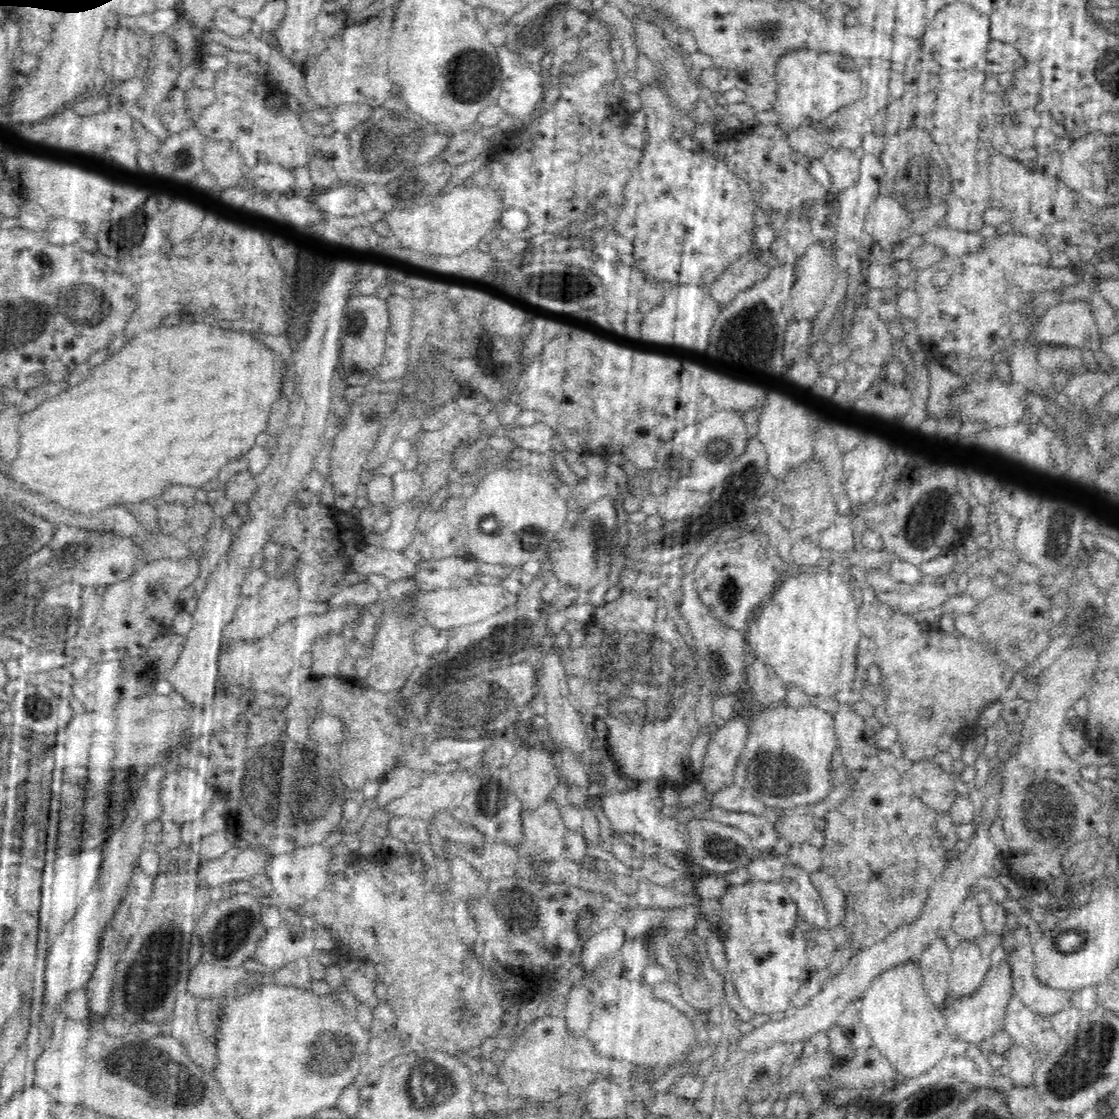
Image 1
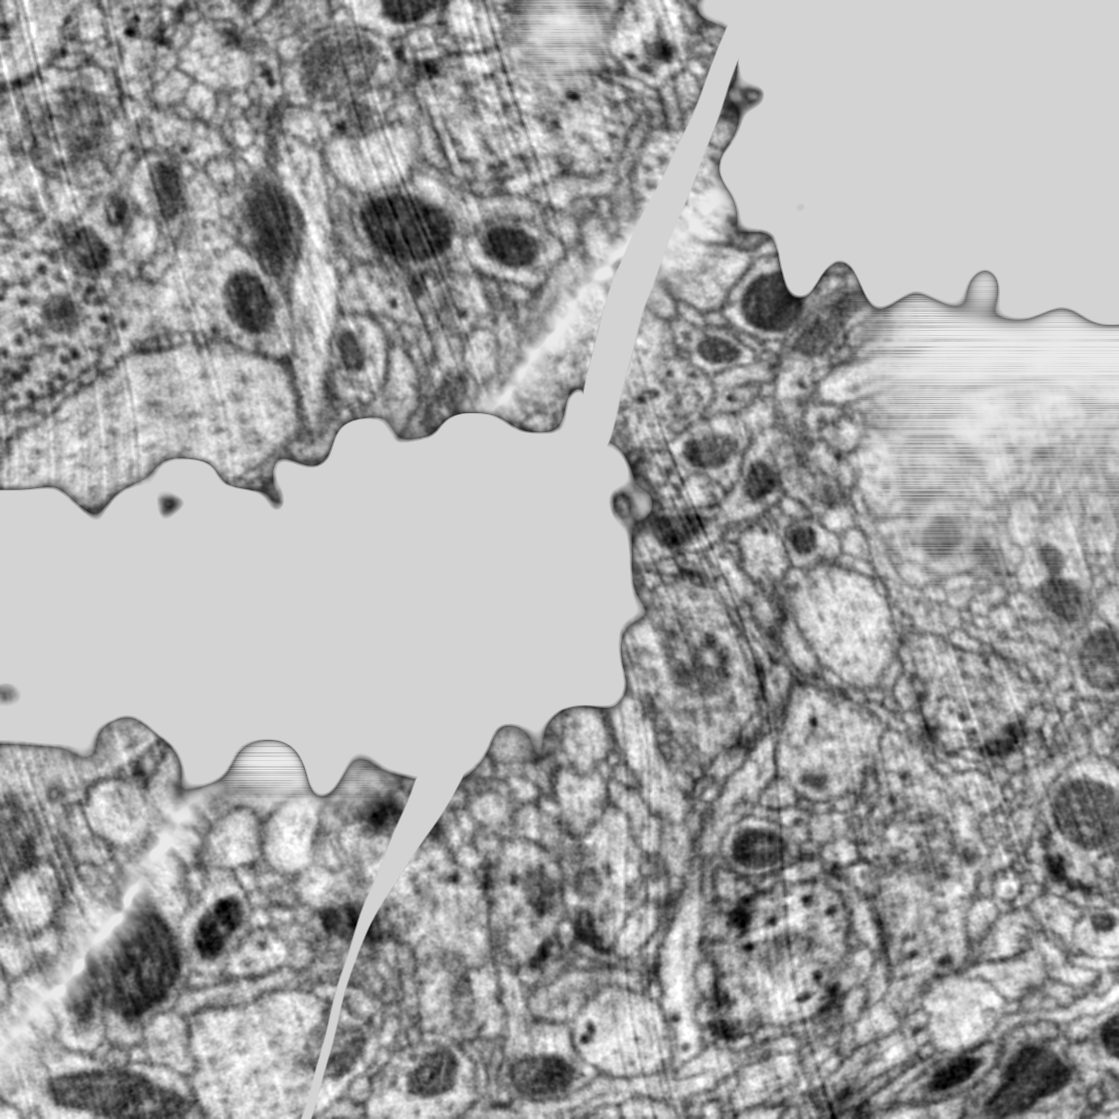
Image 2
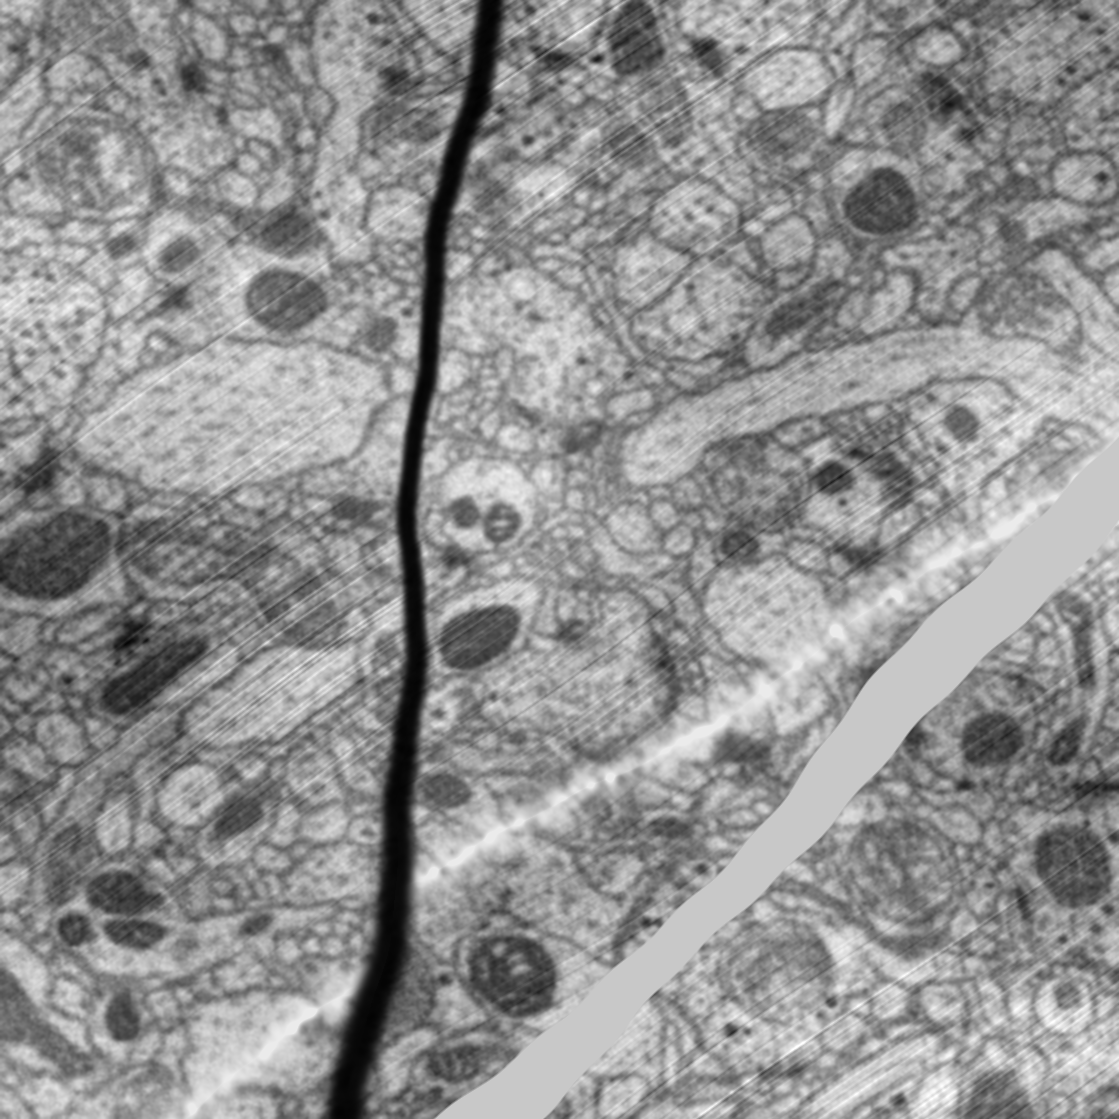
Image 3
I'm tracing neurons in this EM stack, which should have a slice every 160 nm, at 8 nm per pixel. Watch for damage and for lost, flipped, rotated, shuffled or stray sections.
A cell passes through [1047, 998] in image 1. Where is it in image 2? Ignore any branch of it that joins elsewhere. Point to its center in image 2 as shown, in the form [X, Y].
[1059, 914]

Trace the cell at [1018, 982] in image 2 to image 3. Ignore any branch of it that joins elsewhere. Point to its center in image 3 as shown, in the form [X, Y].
[823, 1113]

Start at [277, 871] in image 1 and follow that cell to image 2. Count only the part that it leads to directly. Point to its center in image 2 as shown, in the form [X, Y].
[287, 839]

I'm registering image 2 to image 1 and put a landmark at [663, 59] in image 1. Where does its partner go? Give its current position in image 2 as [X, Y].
[649, 25]

